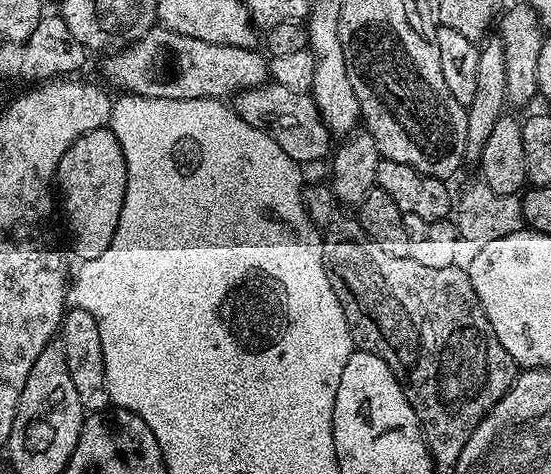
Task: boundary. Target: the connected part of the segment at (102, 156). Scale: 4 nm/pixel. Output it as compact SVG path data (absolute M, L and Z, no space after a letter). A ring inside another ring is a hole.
M111 128L86 132L86 136L78 136L70 148L66 148L66 156L56 169L55 185L58 187L58 206L64 209L64 226L68 229L68 242L77 254L80 262L89 262L106 248L110 248L110 240L114 240L114 232L118 228L118 216L122 216L122 204L126 196L126 160L122 156L122 144L118 144L118 136L114 136Z

